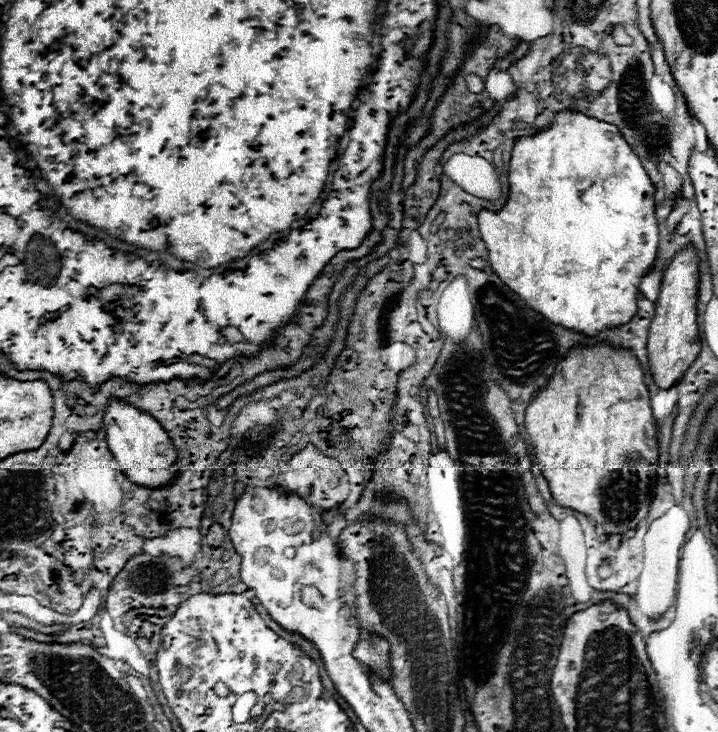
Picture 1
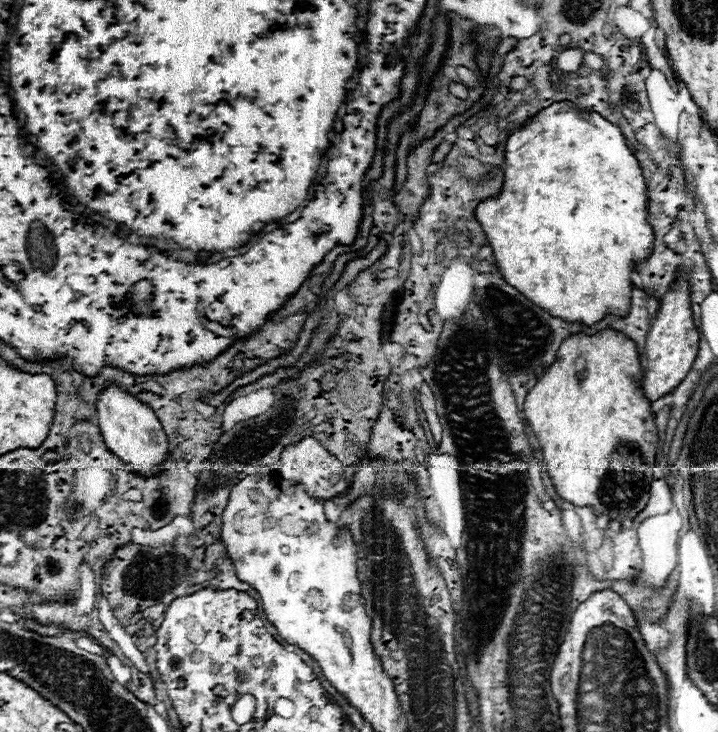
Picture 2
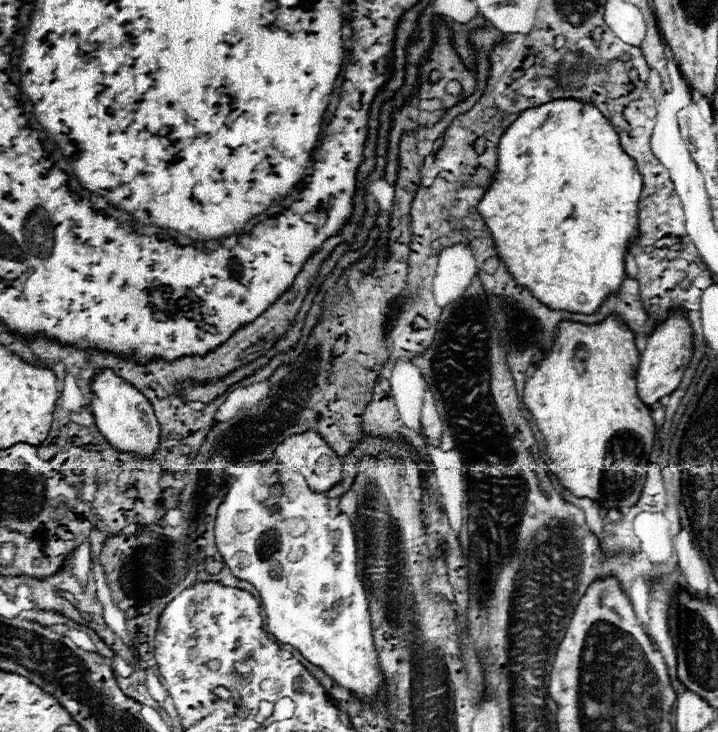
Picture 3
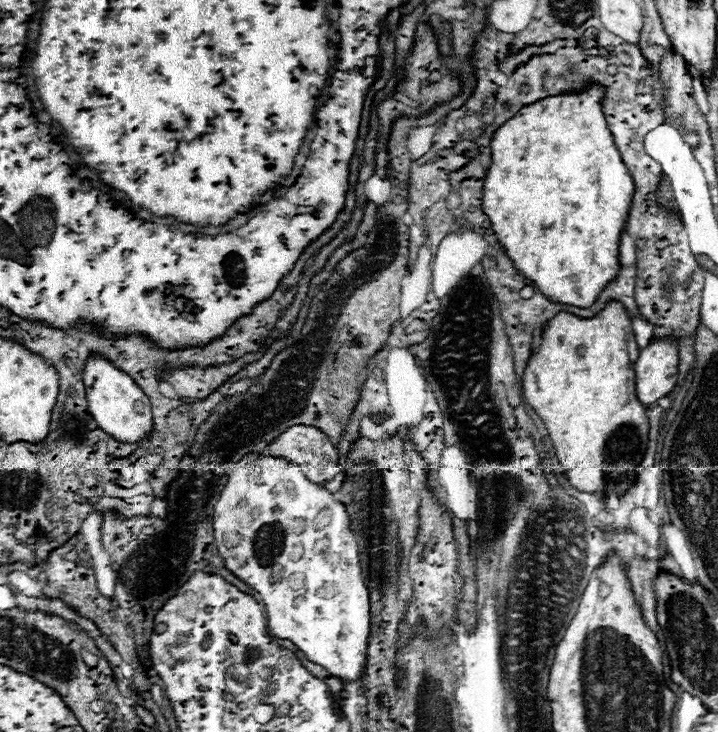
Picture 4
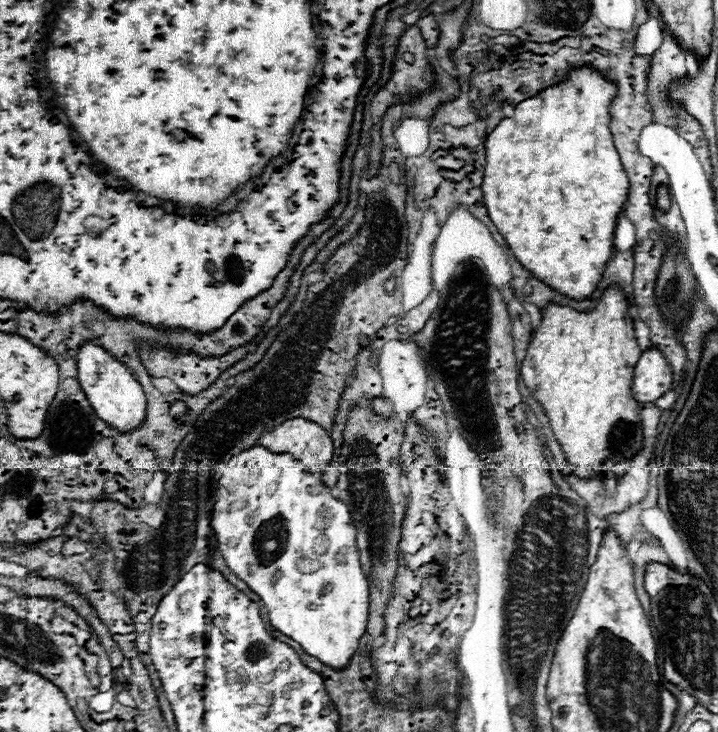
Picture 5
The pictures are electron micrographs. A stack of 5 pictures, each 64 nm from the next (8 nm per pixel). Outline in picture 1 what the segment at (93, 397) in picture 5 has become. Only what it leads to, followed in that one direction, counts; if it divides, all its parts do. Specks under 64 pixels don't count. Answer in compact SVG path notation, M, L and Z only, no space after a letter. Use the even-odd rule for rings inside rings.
M110 398L108 406L104 410L102 426L106 432L108 448L114 454L114 460L118 462L118 466L126 472L126 476L132 482L142 484L142 486L162 486L178 474L176 448L174 448L170 436L166 434L166 430L148 412L138 410L136 406L128 404L124 400Z

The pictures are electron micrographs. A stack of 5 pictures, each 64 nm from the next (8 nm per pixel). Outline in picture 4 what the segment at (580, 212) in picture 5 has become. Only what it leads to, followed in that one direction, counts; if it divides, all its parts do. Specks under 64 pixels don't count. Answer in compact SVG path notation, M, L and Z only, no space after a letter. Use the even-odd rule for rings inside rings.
M590 84L586 90L582 92L566 92L566 94L558 94L558 96L546 96L534 104L526 104L522 106L514 118L510 118L508 122L504 122L492 136L490 140L490 152L492 152L492 162L488 166L486 178L484 178L484 198L482 198L482 210L484 214L490 218L494 234L498 236L498 242L506 248L506 254L510 256L510 260L514 262L514 266L526 276L530 278L548 298L558 300L562 304L572 304L572 306L580 306L586 308L590 306L598 294L604 290L604 286L616 276L618 272L618 244L620 244L620 234L622 228L628 220L628 210L630 210L630 202L632 202L632 194L634 194L634 184L632 178L622 162L622 156L614 144L614 136L608 128L606 116L602 112L602 100L604 100L604 86L600 84Z

